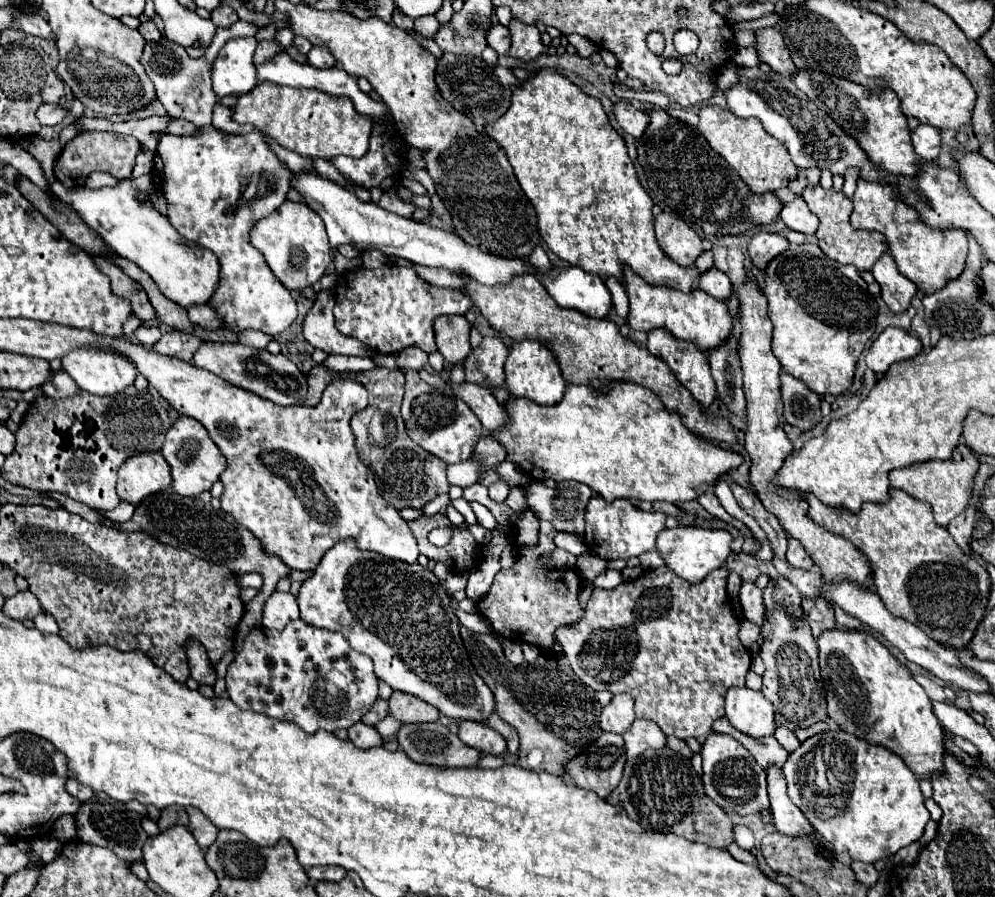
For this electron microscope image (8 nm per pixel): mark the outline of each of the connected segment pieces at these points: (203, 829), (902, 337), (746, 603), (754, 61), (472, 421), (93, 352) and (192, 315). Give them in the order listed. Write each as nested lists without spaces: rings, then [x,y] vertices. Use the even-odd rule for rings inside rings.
[[[188,809],[188,815],[190,815],[190,833],[196,837],[198,845],[202,847],[202,851],[206,851],[214,841],[216,841],[216,835],[218,835],[218,829],[216,825],[212,825],[204,813],[200,813],[200,809]]]
[[[888,327],[870,345],[866,353],[866,365],[874,373],[886,373],[892,363],[902,359],[912,359],[920,351],[922,351],[922,343],[918,337],[910,335],[904,329]]]
[[[744,581],[740,589],[740,605],[742,613],[748,621],[762,625],[764,623],[764,603],[762,603],[762,591],[752,583]]]
[[[750,45],[750,47],[740,47],[734,55],[734,61],[738,65],[746,65],[746,67],[758,67],[760,65],[760,59],[756,55],[756,47]]]
[[[414,369],[406,371],[406,393],[400,413],[406,423],[408,437],[446,463],[460,463],[470,459],[474,445],[482,435],[482,425],[478,417],[464,401],[460,401],[460,397],[456,397],[448,387],[430,387],[418,377],[418,371]]]
[[[74,349],[62,363],[80,389],[92,395],[122,393],[136,379],[136,367],[108,349]]]
[[[192,305],[187,311],[190,321],[205,329],[216,330],[223,324],[222,319],[208,305]]]

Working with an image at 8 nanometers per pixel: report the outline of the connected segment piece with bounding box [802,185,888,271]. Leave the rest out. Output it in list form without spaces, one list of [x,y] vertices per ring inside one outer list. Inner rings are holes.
[[[816,185],[816,187],[806,187],[802,191],[802,199],[808,203],[810,211],[816,213],[818,219],[820,219],[820,225],[818,225],[818,231],[816,231],[816,239],[818,239],[820,249],[828,257],[836,259],[838,263],[852,263],[860,271],[870,271],[872,265],[878,261],[878,257],[888,251],[884,235],[880,235],[876,231],[858,231],[858,229],[852,229],[852,225],[850,225],[852,201],[842,191],[822,189],[820,185]]]

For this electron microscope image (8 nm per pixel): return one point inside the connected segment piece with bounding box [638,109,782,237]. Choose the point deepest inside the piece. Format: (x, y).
(684, 173)

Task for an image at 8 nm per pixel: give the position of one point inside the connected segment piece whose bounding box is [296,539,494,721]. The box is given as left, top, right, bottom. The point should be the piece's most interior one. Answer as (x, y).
(398, 614)

